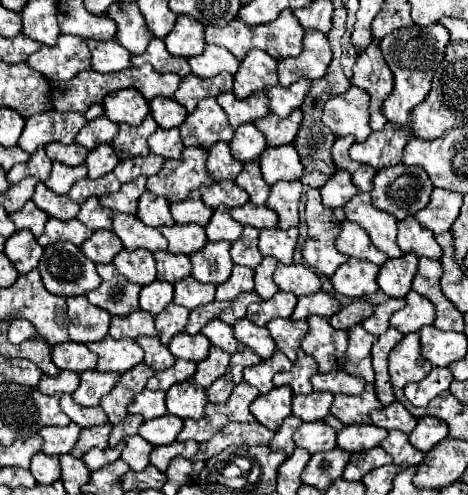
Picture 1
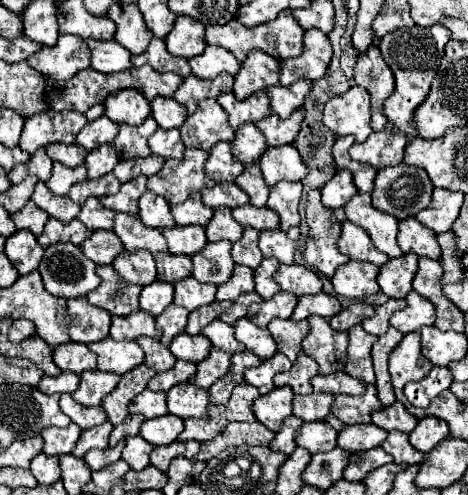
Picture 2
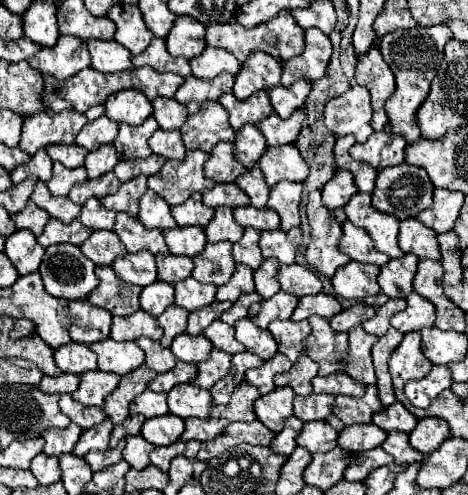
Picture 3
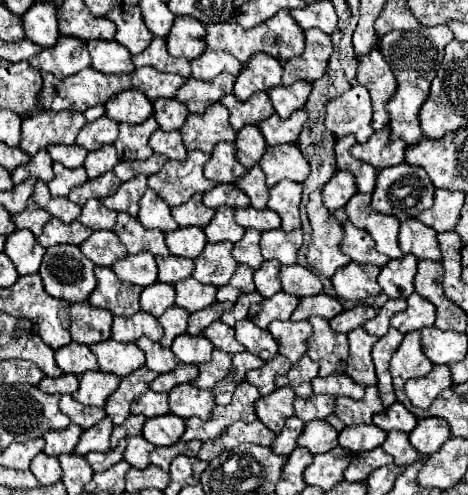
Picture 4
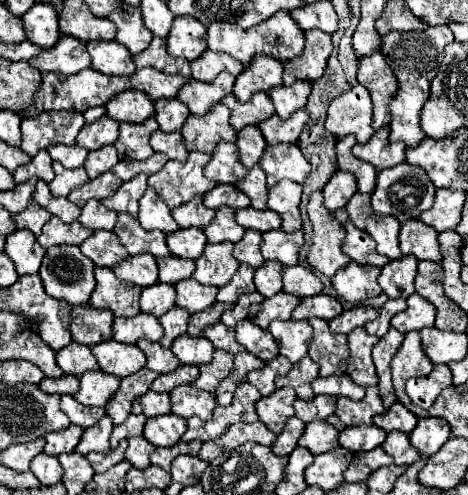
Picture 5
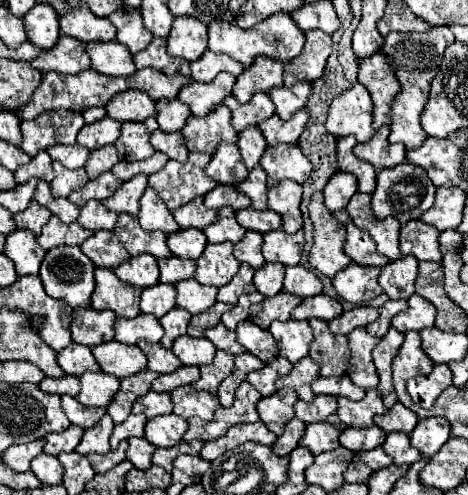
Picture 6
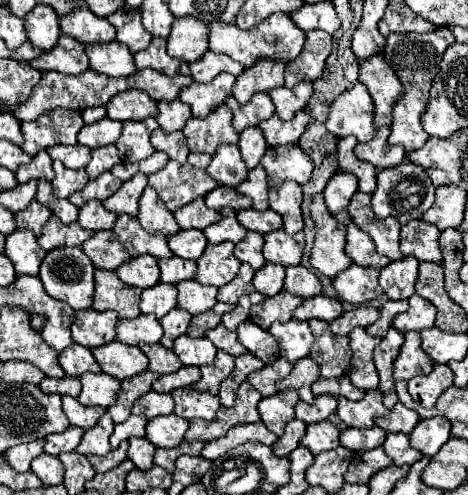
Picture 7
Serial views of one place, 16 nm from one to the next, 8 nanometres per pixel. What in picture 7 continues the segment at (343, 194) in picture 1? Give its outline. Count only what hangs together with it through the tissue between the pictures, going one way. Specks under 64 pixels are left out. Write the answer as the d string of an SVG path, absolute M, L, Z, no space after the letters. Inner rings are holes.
M336 172L336 176L332 176L332 180L328 180L328 184L326 184L324 192L322 192L326 208L332 214L336 214L340 210L346 210L352 194L356 190L358 190L356 176L346 174L346 172Z

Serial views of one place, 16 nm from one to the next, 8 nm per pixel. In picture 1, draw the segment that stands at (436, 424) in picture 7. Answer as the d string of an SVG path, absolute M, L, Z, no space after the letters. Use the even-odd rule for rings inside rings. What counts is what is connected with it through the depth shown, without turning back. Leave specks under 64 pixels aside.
M422 416L412 434L408 436L408 442L420 452L428 452L446 436L448 436L448 426L444 424L444 420L434 416Z

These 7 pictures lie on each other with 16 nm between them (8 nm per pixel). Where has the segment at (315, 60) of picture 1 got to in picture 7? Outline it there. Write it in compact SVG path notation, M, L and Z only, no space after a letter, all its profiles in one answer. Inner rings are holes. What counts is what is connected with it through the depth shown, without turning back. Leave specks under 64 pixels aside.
M322 30L306 32L306 44L300 56L290 60L284 70L284 86L292 88L294 84L308 80L314 82L322 76L326 58L332 52L332 36Z

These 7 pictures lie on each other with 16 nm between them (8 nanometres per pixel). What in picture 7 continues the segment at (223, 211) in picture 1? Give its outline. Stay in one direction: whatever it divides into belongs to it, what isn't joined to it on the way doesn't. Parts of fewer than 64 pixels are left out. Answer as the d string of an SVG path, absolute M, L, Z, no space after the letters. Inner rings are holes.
M222 208L220 210L220 220L208 228L204 228L204 234L210 244L220 244L220 242L240 242L246 236L246 228L242 228L236 220L236 212L232 208Z

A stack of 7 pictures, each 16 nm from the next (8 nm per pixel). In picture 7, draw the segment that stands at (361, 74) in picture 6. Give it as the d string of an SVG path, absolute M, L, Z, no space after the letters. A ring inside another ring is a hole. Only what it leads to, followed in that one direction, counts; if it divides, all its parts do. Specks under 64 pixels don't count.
M370 56L370 60L362 60L360 62L360 76L358 76L358 80L368 88L370 96L374 100L374 128L390 126L392 124L392 104L402 94L402 84L396 78L394 70L386 64L384 56Z

